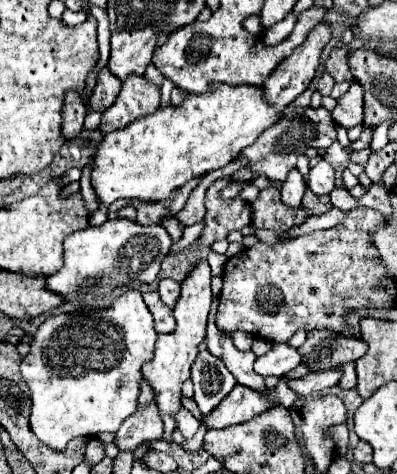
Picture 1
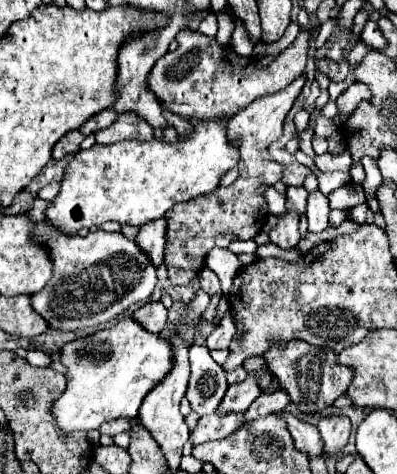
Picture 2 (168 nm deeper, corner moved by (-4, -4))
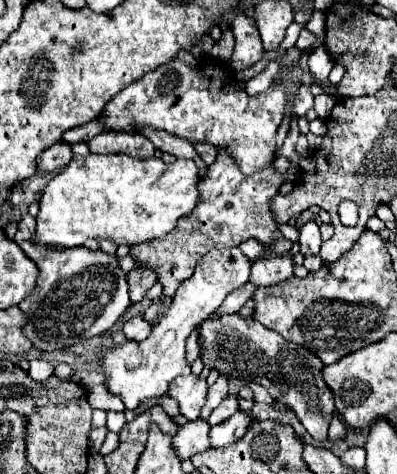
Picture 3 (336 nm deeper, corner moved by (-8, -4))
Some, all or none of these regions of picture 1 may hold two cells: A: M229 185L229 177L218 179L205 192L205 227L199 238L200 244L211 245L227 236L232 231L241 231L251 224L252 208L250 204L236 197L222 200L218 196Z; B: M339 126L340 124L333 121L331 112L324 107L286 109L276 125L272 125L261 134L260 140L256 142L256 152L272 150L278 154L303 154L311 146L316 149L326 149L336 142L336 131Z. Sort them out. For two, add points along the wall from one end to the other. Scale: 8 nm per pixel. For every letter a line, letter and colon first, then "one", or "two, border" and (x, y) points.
A: one
B: one

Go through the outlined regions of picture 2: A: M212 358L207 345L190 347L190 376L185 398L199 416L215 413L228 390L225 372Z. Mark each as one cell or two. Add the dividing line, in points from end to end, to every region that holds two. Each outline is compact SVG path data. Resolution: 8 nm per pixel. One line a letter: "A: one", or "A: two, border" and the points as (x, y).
A: one

